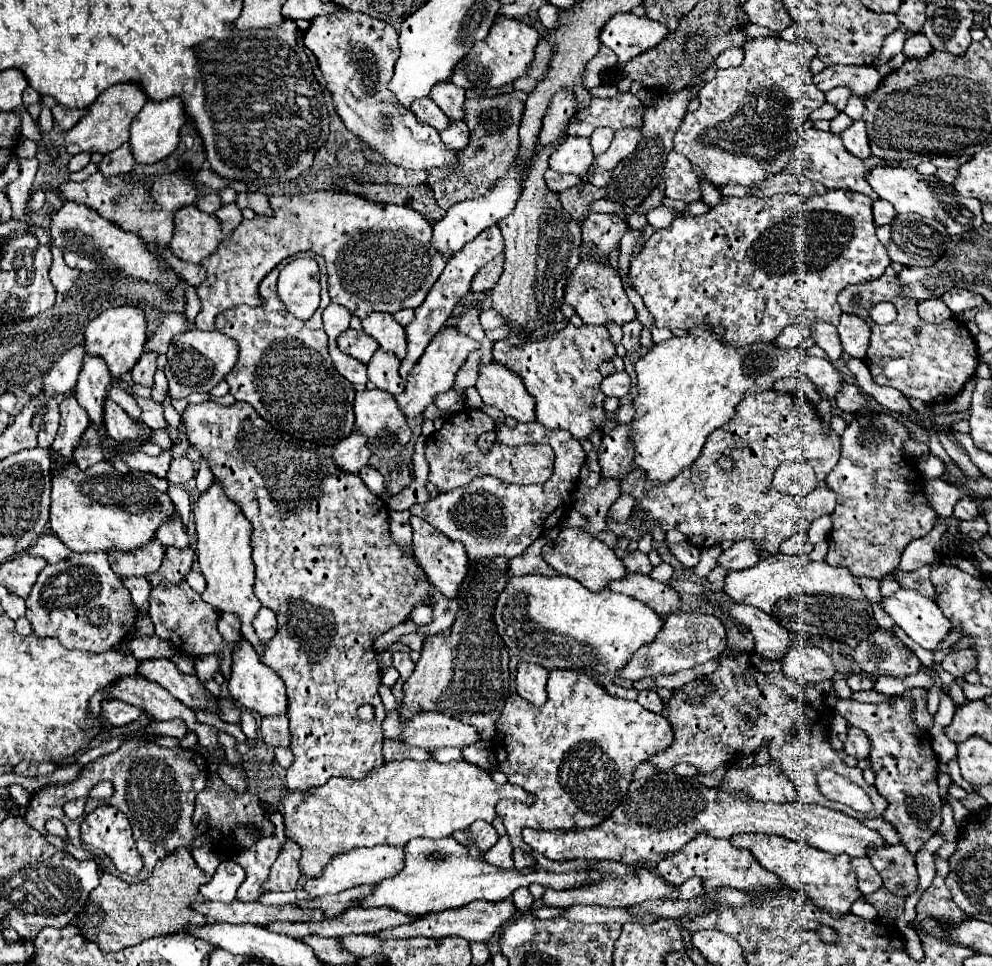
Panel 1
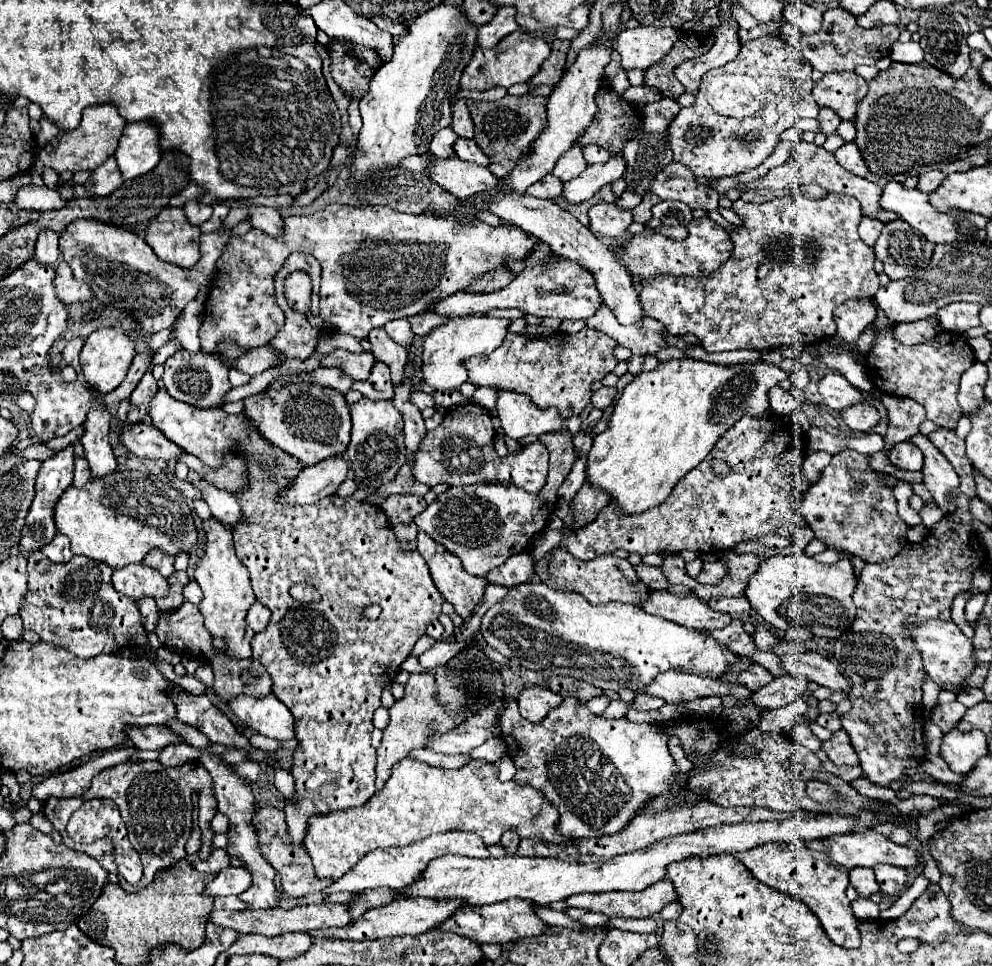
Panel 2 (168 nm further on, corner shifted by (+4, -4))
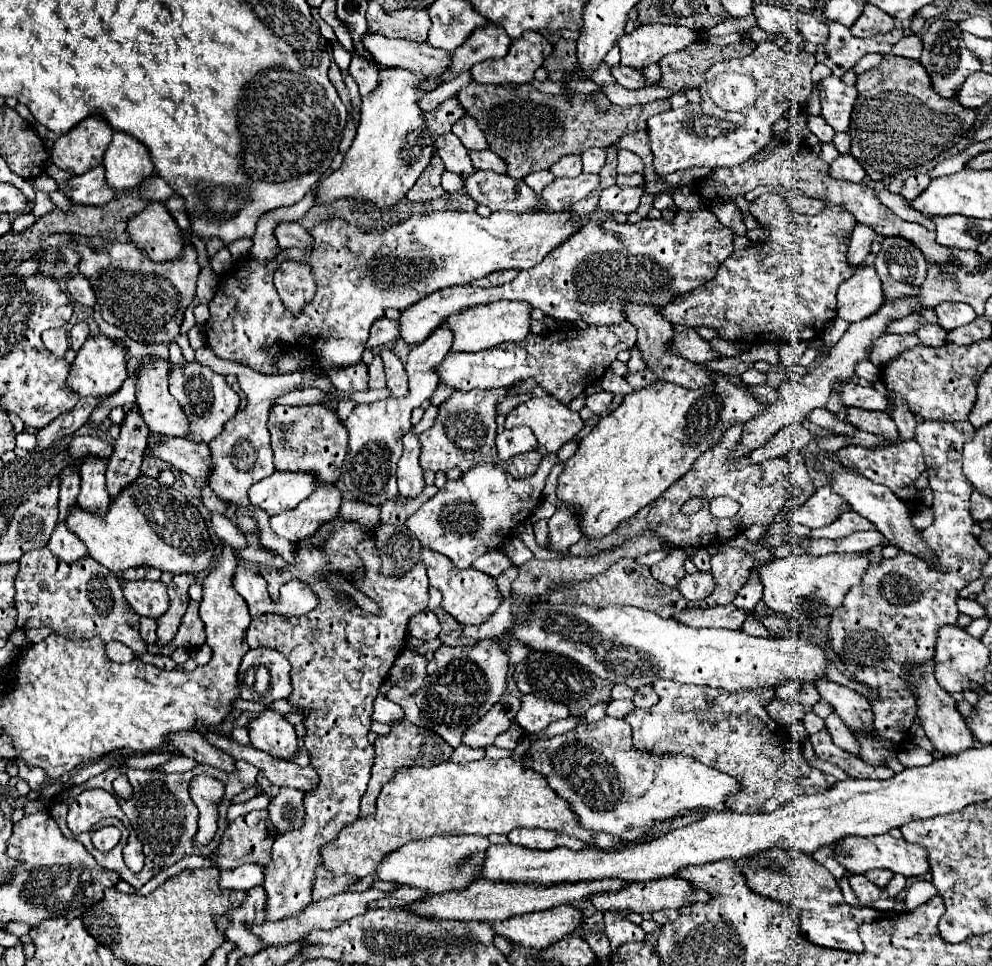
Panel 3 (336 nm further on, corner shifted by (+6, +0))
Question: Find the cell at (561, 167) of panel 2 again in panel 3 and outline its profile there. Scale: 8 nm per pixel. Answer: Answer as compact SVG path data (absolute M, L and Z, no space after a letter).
M576 154L566 156L566 158L560 158L556 164L552 164L548 170L554 174L554 178L574 178L582 174L582 160Z

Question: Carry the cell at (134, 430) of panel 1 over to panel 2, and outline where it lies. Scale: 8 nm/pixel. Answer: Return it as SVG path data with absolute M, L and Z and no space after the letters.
M144 422L124 424L118 436L120 444L140 458L148 460L162 458L170 462L182 454L182 450L174 446L174 442L170 442L168 438L164 438L164 434L160 434L160 430L156 430L156 426L148 426Z

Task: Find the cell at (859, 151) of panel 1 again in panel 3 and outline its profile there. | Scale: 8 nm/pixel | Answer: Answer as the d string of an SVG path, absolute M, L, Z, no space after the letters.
M842 154L838 156L832 164L828 174L836 180L848 180L848 182L862 182L866 172L864 168L856 162L856 158L852 154Z

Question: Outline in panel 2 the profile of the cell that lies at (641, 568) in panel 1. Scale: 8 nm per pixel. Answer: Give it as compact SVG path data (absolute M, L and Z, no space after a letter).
M638 564L634 570L636 570L638 578L640 578L640 580L650 588L650 590L664 590L664 588L670 586L668 580L664 578L664 574L662 574L660 568L646 566L646 564Z

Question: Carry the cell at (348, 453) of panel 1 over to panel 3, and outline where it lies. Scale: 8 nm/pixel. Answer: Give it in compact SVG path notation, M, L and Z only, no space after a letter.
M274 472L250 488L250 504L264 510L268 516L296 508L316 490L312 474L304 472Z

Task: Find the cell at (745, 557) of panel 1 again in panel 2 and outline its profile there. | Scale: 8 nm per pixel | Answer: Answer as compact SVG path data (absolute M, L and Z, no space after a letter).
M712 560L704 562L704 568L696 580L702 584L718 584L724 578L724 574L728 574L728 564L724 560Z

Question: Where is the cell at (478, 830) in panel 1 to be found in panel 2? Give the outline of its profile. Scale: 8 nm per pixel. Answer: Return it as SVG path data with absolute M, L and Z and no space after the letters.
M464 830L432 834L430 838L424 838L412 846L406 846L406 848L388 848L388 850L368 852L364 858L360 858L360 862L356 866L352 866L352 870L348 870L348 874L334 880L334 886L328 886L328 890L322 894L360 892L360 890L378 888L378 886L386 886L386 888L396 890L396 888L412 884L420 876L420 872L426 868L428 860L432 860L436 856L444 856L444 854L458 854L458 856L470 856L470 858L488 858L490 856L488 848L484 846L484 842L480 842L478 834L464 832Z

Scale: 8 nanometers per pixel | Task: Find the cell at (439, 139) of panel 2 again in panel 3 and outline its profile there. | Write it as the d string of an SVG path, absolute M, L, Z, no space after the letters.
M452 132L436 140L436 152L442 156L448 172L454 172L460 178L468 178L472 172L476 172L470 162L468 150L462 146L462 142L458 142L458 136L454 136Z

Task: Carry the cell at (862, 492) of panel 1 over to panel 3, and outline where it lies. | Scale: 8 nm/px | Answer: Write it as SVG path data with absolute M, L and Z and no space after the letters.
M822 486L804 502L804 506L790 514L790 520L808 528L822 528L848 510L852 508L846 504L846 500L838 498L838 494L834 494L830 486Z

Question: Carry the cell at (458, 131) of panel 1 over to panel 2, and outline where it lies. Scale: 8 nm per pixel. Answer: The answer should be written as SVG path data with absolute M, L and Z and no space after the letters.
M458 138L456 140L456 146L454 146L454 154L462 160L468 160L468 162L476 162L480 166L488 166L490 160L486 158L486 154L482 150L478 150L476 142L474 140L468 140L468 138Z

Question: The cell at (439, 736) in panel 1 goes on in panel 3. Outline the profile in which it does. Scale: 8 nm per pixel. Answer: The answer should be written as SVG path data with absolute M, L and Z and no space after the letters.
M504 694L494 706L492 710L478 720L462 738L462 742L470 748L486 748L490 744L494 744L494 738L502 732L506 732L516 718L516 712L520 708L520 698Z

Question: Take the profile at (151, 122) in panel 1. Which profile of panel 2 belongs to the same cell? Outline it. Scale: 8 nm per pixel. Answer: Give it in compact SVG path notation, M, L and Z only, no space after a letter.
M148 122L126 124L114 156L124 180L132 180L156 168L162 156L160 134L156 134L156 126L148 126Z

